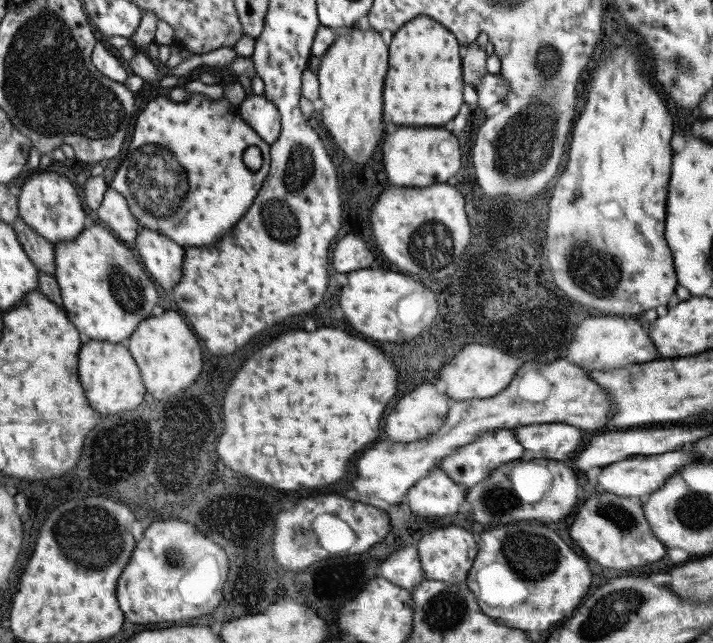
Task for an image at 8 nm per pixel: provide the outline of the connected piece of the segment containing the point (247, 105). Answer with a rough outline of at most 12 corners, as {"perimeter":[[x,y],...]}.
{"perimeter":[[245,95],[241,120],[268,145],[280,131],[280,116],[263,95]]}

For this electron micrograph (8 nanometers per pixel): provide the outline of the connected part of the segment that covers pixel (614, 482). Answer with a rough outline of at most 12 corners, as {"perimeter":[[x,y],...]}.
{"perimeter":[[688,449],[601,467],[596,484],[642,499],[696,458]]}

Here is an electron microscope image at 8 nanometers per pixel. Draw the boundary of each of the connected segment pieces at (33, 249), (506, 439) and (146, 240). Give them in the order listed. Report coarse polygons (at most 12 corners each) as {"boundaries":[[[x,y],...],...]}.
{"boundaries":[[[18,214],[11,227],[35,268],[52,276],[53,244]],[[509,429],[486,430],[437,463],[468,489],[521,458]],[[139,227],[133,248],[161,288],[181,276],[184,249]]]}

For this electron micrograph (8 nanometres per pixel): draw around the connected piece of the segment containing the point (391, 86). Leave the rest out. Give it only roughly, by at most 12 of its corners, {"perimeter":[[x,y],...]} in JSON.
{"perimeter":[[419,15],[392,33],[383,120],[441,126],[461,49]]}

